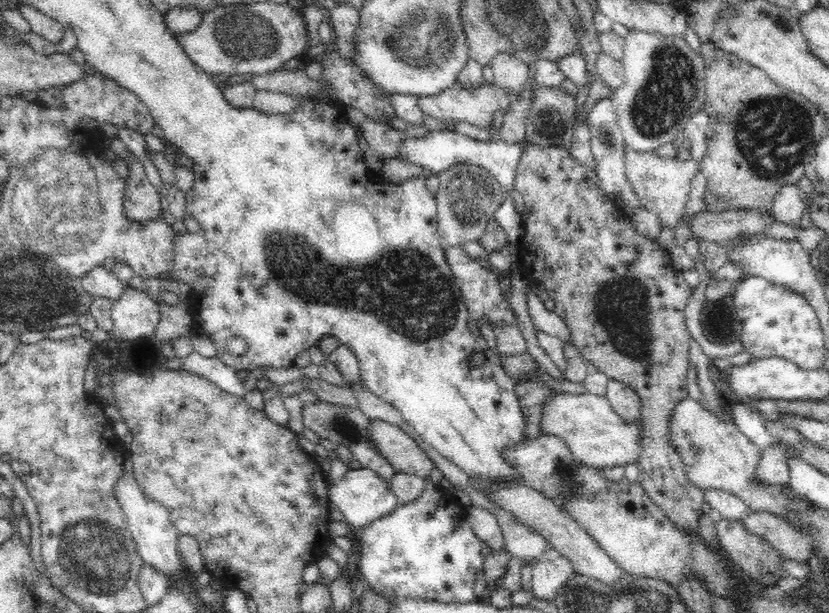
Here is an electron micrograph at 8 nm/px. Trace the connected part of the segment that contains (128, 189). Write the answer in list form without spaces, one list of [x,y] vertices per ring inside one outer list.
[[[118,137],[110,139],[108,147],[117,158],[122,160],[128,171],[123,204],[125,217],[134,222],[160,218],[160,196],[158,190],[148,180],[142,162]]]

